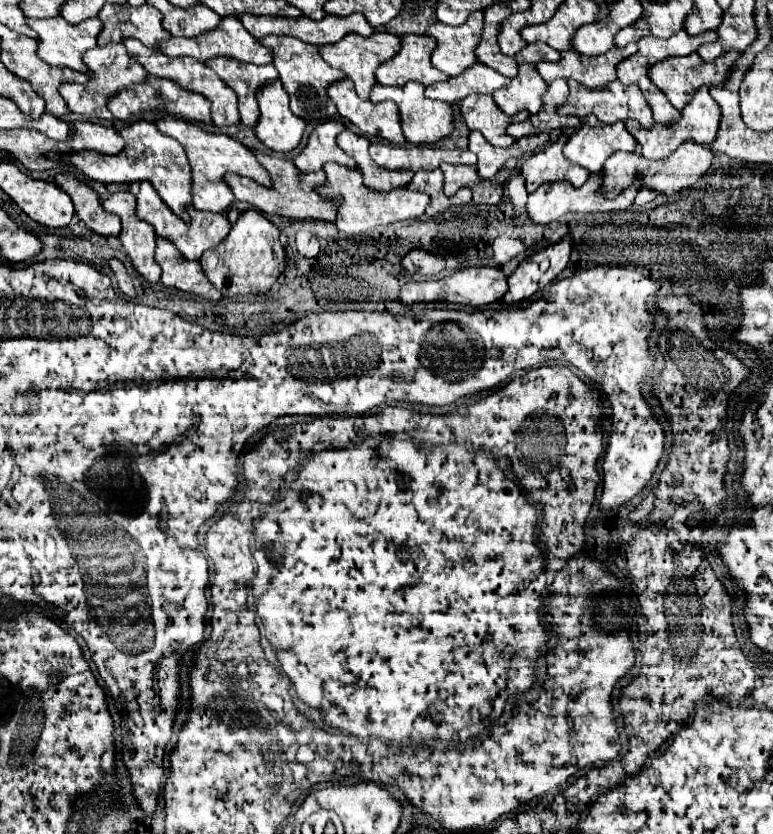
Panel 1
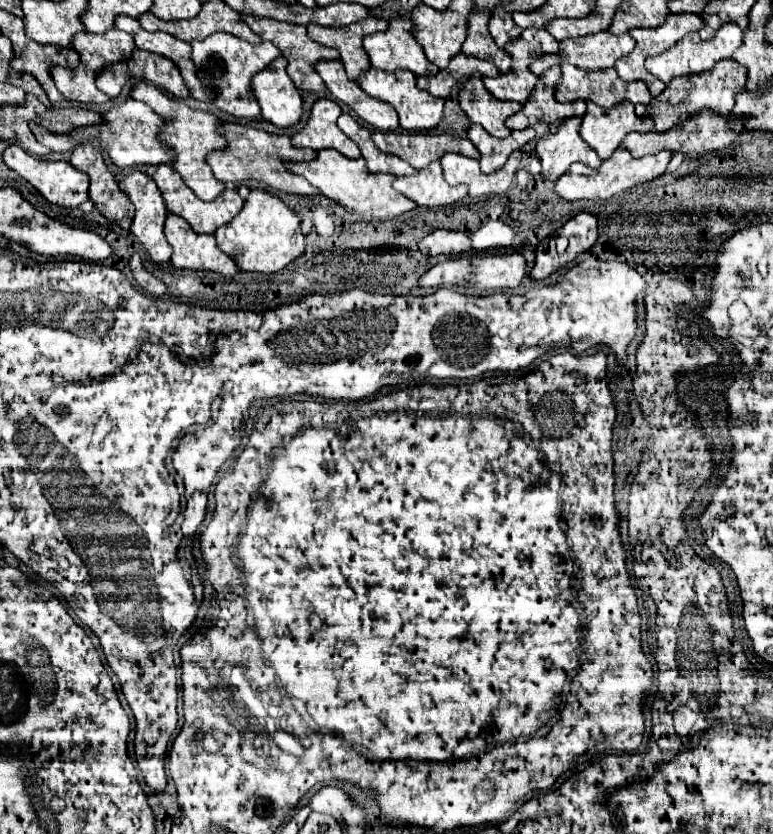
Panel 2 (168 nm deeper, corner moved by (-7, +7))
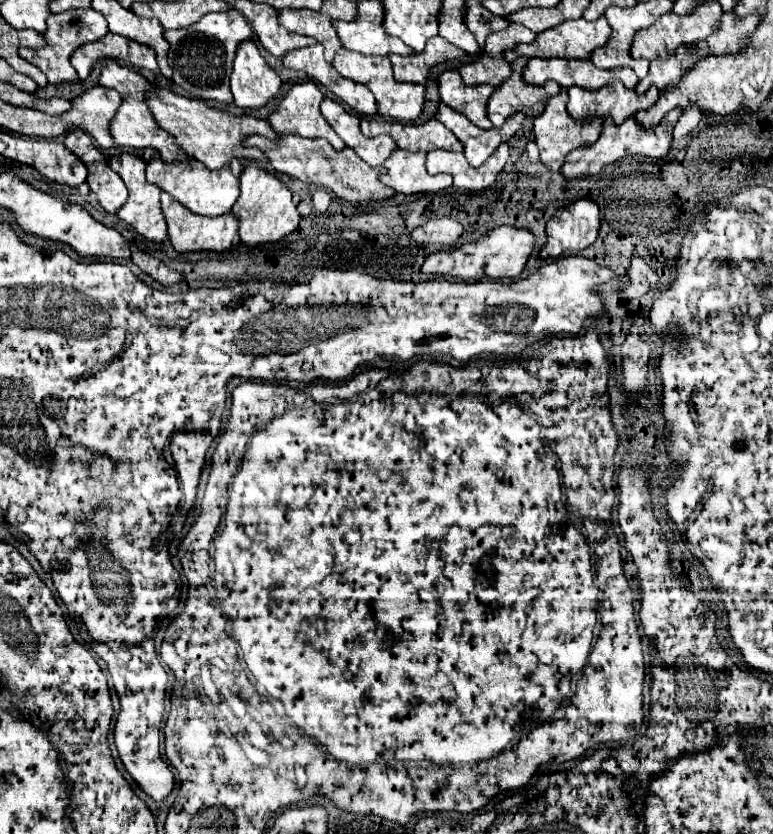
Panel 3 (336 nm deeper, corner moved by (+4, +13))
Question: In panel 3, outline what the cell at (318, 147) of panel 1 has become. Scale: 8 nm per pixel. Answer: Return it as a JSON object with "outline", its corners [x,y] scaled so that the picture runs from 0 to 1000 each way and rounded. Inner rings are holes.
{"outline":[[[409,100],[380,102],[362,124],[362,131],[347,143],[357,159],[380,159],[388,164],[419,164],[435,181],[448,174],[432,159],[432,155],[419,145],[414,135],[414,124],[419,112]]]}

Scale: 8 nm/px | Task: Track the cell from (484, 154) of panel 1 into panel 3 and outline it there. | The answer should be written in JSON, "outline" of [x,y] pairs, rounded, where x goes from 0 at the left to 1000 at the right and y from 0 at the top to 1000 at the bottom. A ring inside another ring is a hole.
{"outline":[[[569,124],[564,143],[569,147],[574,147],[598,169],[600,186],[611,200],[621,200],[642,181],[642,176],[652,169],[649,155],[626,157],[626,155],[611,150],[600,138],[590,135],[587,131],[582,131],[572,124]]]}

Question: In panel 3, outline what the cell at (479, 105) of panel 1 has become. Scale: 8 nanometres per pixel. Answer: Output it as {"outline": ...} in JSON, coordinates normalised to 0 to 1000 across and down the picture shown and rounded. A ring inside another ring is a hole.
{"outline":[[[590,83],[574,85],[567,92],[567,102],[574,126],[603,138],[621,155],[636,155],[629,135],[631,119],[639,112],[636,102],[603,102]]]}

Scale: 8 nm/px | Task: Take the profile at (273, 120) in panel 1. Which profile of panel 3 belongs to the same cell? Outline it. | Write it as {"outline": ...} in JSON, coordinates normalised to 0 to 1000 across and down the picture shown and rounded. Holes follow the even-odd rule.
{"outline":[[[329,49],[310,52],[300,85],[303,124],[316,131],[336,131],[360,112],[365,97],[342,73]]]}

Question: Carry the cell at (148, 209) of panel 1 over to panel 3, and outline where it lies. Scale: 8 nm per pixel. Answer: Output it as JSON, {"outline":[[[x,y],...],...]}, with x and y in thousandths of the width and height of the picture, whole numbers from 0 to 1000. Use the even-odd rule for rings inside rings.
{"outline":[[[199,188],[189,200],[189,215],[207,224],[210,229],[220,231],[230,243],[246,251],[254,258],[282,260],[292,258],[308,239],[308,215],[300,210],[298,203],[264,203],[256,193],[246,193],[243,198],[212,198],[204,188]]]}

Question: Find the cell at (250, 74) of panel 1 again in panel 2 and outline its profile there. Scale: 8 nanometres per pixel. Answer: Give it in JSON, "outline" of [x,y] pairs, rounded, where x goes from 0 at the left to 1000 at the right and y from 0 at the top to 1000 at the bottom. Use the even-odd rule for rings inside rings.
{"outline":[[[278,40],[263,49],[250,49],[247,56],[247,71],[252,76],[257,95],[278,107],[278,126],[301,140],[332,140],[335,126],[325,112],[325,90],[345,80],[345,76],[364,66],[364,61],[353,52],[320,52],[294,40]]]}

